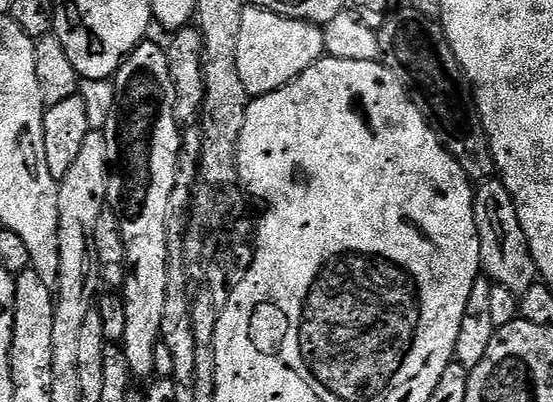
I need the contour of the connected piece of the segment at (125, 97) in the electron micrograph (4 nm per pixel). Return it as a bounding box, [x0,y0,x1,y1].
[107,39,183,378]

